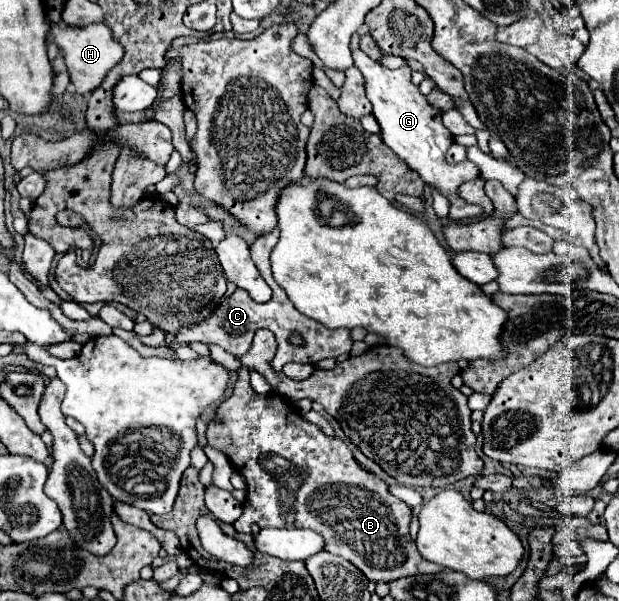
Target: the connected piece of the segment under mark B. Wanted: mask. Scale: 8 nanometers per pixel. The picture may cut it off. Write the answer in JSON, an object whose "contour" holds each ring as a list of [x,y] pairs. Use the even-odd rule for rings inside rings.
{"contour":[[[241,366],[241,368],[237,370],[237,374],[239,374],[239,380],[235,382],[233,396],[229,396],[229,398],[225,398],[225,400],[221,402],[221,406],[217,408],[217,420],[211,422],[211,424],[207,426],[207,442],[209,442],[209,446],[215,448],[215,450],[219,450],[219,452],[223,452],[223,454],[231,460],[231,464],[235,466],[235,470],[239,470],[239,472],[247,478],[247,498],[245,498],[245,502],[243,502],[243,514],[241,514],[239,520],[233,524],[237,532],[249,532],[249,528],[251,528],[253,524],[259,526],[259,528],[271,526],[271,528],[309,528],[309,530],[315,530],[315,532],[319,532],[319,534],[325,538],[327,552],[337,554],[337,556],[349,560],[349,562],[355,564],[369,580],[375,580],[375,582],[391,582],[391,580],[399,580],[399,578],[407,578],[407,576],[417,576],[417,574],[437,574],[437,572],[443,570],[443,566],[431,564],[431,562],[427,562],[425,558],[421,558],[421,554],[417,552],[415,544],[411,542],[411,538],[409,538],[411,508],[409,508],[403,500],[395,498],[395,496],[389,492],[387,484],[385,484],[379,476],[375,476],[375,474],[371,474],[371,472],[359,468],[357,460],[353,458],[351,450],[347,448],[347,444],[345,444],[341,438],[337,438],[337,436],[327,436],[327,434],[321,430],[321,426],[317,426],[317,424],[305,420],[305,418],[293,408],[293,402],[287,400],[287,398],[283,398],[281,394],[257,394],[255,390],[251,390],[251,384],[249,384],[249,368],[247,368],[247,366]]]}

